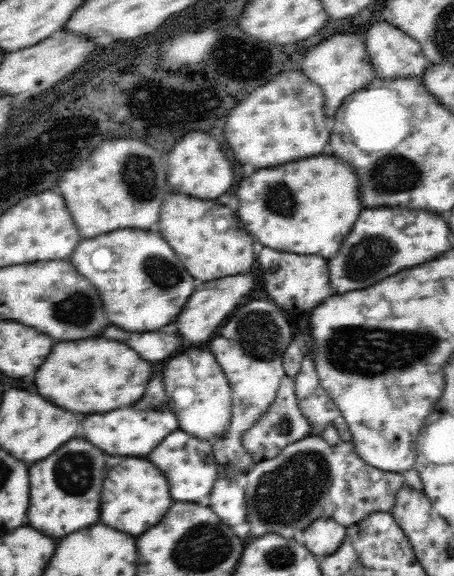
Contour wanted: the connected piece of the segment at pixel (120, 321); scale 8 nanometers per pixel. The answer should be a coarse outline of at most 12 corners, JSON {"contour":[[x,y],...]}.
{"contour":[[154,231],[84,239],[70,257],[112,325],[174,321],[199,281]]}

